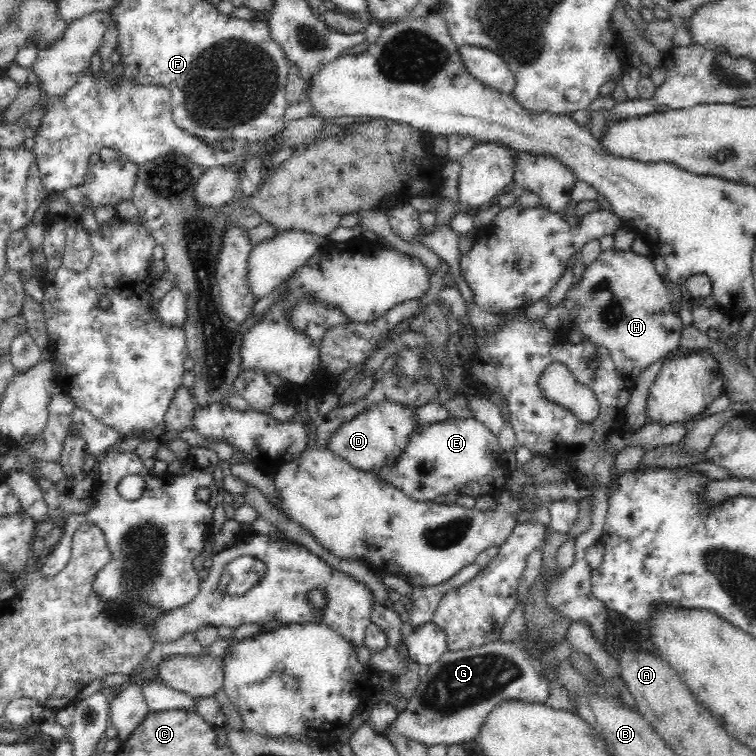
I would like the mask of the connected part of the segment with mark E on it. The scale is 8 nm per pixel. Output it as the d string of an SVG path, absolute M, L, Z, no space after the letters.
M449 417L416 426L396 462L382 466L374 475L412 500L433 501L436 496L452 490L458 496L477 499L490 495L495 498L504 491L504 480L511 471L505 452L498 445L497 435L485 424L474 418Z

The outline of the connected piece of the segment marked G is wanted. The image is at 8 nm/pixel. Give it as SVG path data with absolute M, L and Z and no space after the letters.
M498 640L478 648L450 650L446 651L440 660L424 668L417 691L410 698L405 709L400 711L390 724L386 724L386 728L382 732L373 730L369 718L364 722L364 727L370 728L374 735L380 735L384 739L389 740L392 735L404 735L404 737L428 747L434 745L446 745L448 747L452 744L462 744L472 741L478 736L488 712L504 700L545 703L549 697L548 684L549 681L539 674L534 662L527 658L516 642L504 643Z

